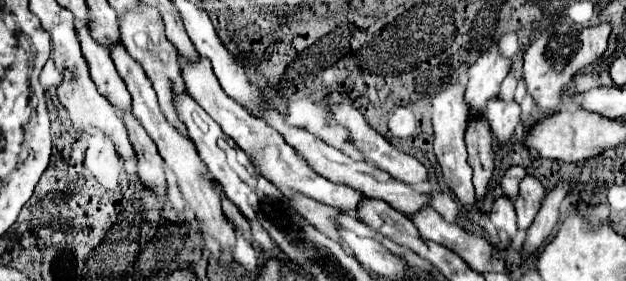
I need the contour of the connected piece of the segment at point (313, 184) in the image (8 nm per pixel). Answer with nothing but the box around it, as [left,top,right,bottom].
[180,59,362,211]

